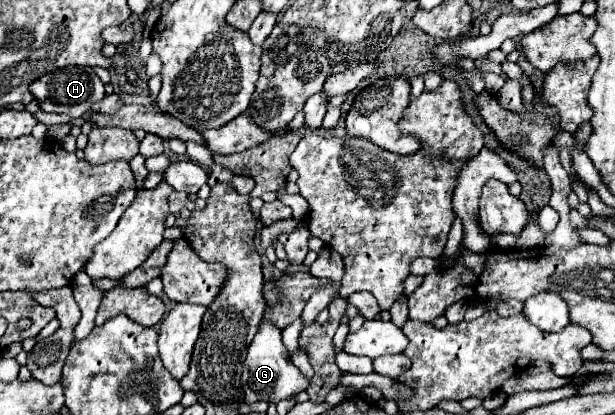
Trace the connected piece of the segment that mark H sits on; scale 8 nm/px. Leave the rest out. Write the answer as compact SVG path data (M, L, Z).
M66 66L56 72L50 72L42 76L40 80L30 84L30 92L34 100L38 100L38 106L42 112L58 112L58 114L70 114L70 116L82 116L90 110L90 106L96 100L104 98L104 84L96 76L96 72L88 66Z

